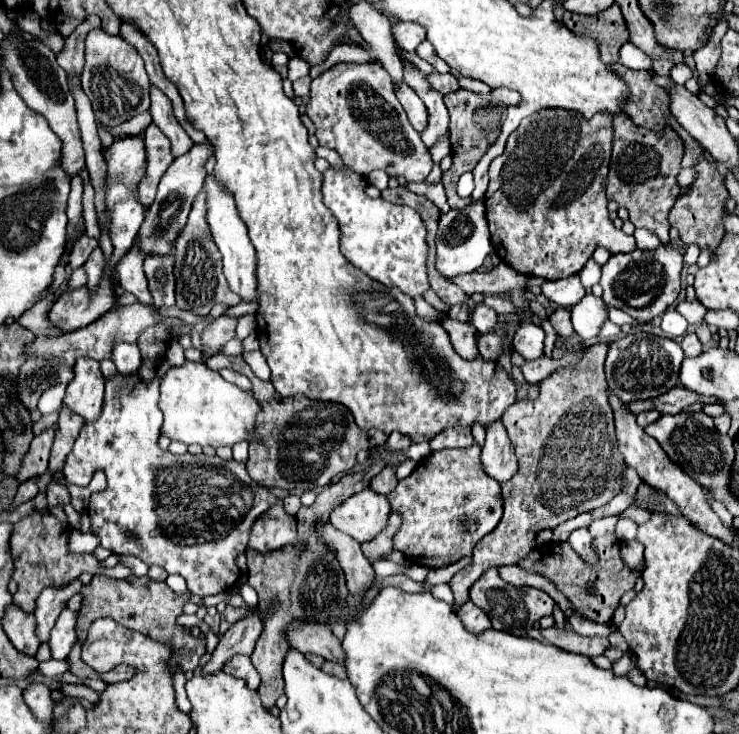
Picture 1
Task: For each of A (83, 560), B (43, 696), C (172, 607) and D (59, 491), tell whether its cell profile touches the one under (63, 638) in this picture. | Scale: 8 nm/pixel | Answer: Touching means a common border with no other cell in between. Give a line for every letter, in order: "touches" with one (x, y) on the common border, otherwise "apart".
A: apart
B: apart
C: touches (76, 635)
D: apart

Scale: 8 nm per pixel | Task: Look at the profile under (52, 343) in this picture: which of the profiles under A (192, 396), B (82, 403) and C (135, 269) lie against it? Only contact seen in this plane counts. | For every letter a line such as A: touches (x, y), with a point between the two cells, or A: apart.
A: apart
B: touches (75, 363)
C: touches (145, 304)

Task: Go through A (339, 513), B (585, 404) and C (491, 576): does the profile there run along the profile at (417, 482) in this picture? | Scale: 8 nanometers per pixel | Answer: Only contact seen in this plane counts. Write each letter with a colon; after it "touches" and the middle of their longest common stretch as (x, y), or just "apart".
A: touches (389, 502)
B: touches (497, 523)
C: apart

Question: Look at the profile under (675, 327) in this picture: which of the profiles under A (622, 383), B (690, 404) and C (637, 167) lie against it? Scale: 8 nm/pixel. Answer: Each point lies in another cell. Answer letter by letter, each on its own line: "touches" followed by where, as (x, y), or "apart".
A: touches (669, 337)
B: apart
C: apart

